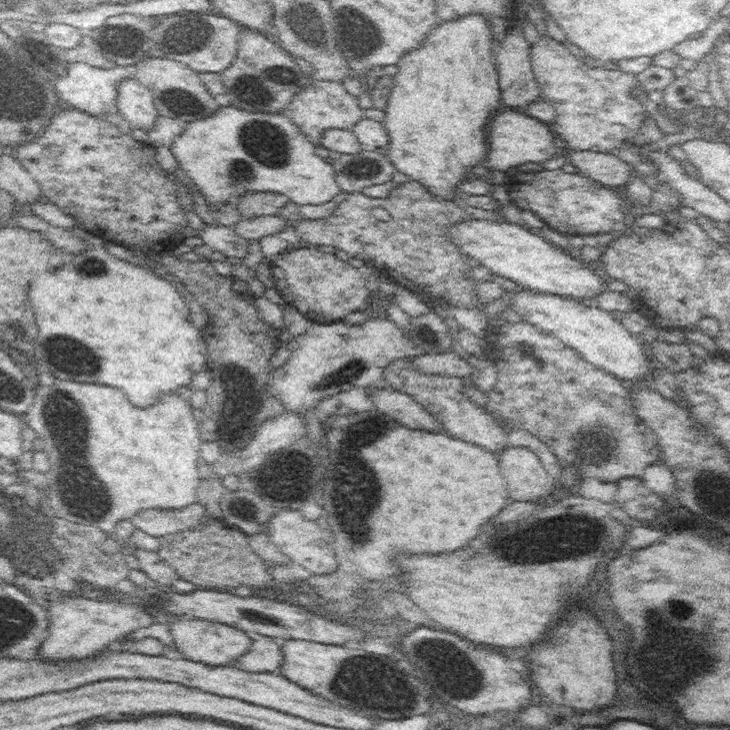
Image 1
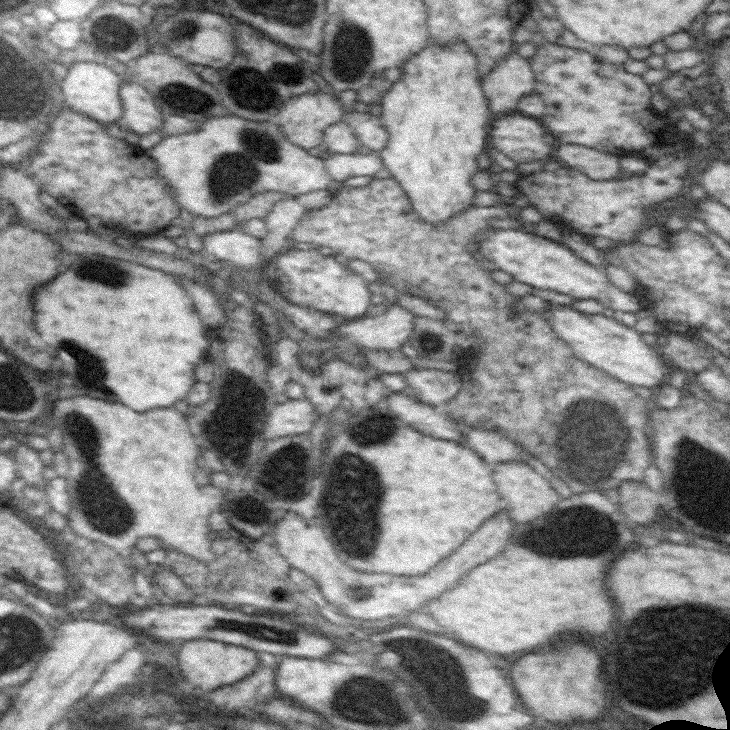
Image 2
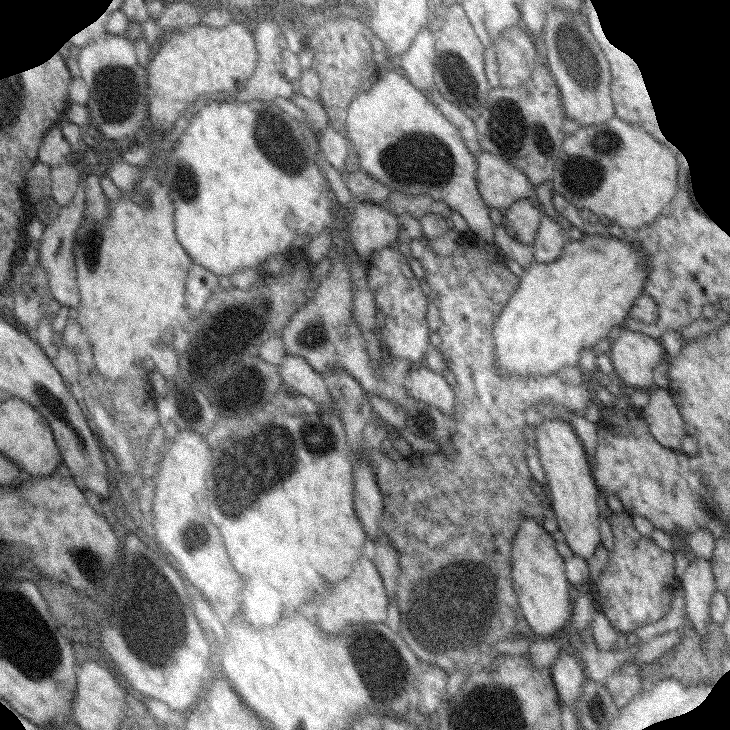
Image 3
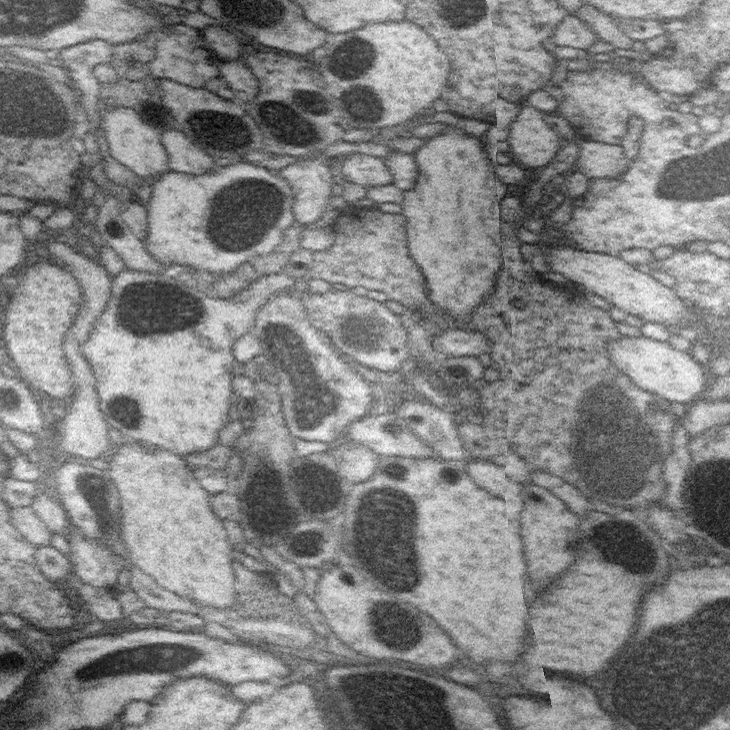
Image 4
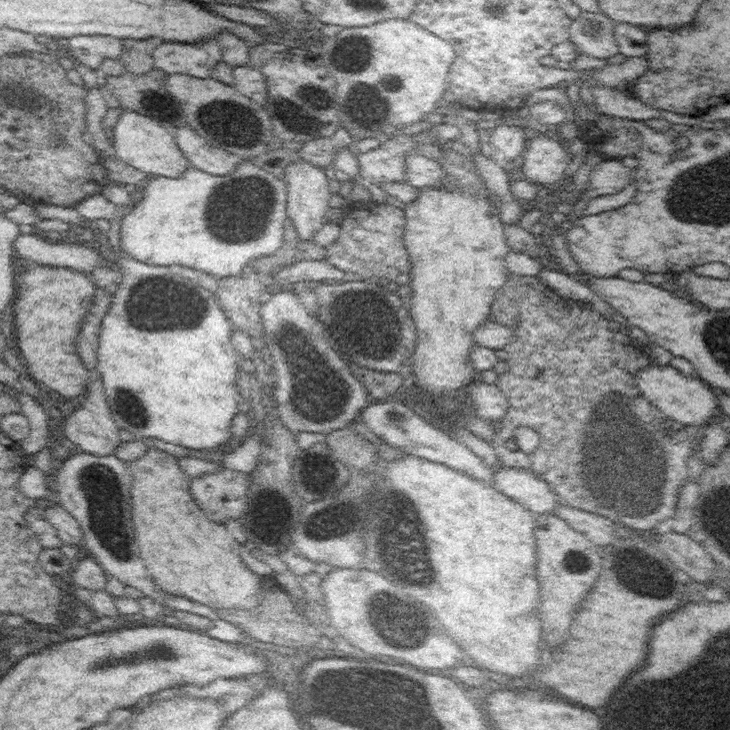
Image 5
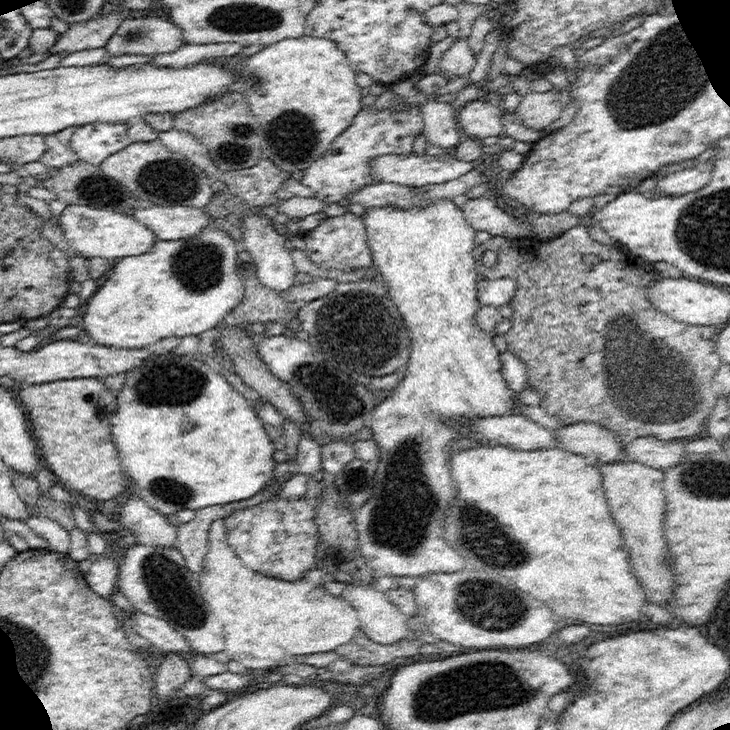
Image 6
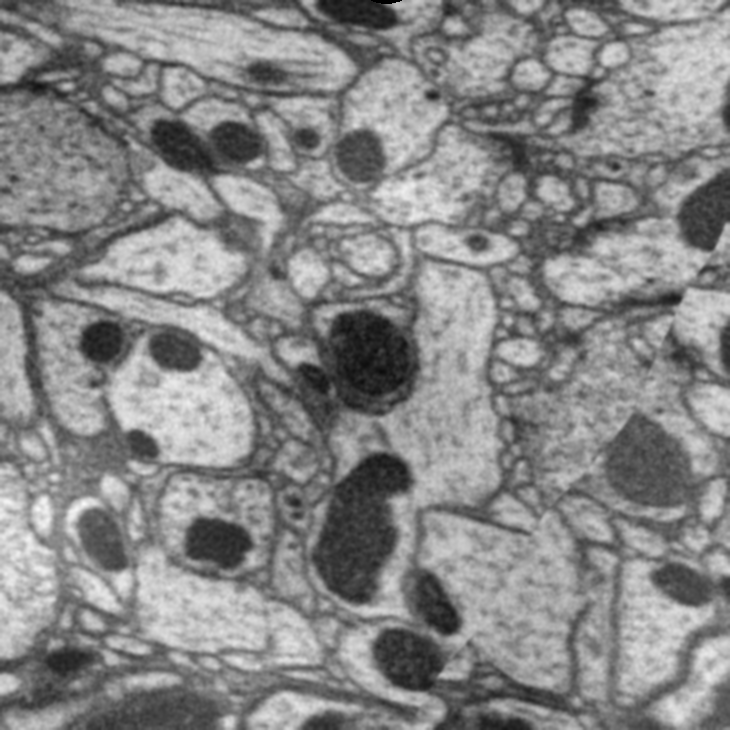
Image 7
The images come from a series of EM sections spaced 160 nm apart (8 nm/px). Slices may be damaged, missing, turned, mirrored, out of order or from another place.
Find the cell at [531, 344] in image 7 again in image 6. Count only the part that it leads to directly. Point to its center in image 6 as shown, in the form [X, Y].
[496, 292]

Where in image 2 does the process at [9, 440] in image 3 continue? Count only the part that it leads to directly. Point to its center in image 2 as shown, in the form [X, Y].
[209, 664]

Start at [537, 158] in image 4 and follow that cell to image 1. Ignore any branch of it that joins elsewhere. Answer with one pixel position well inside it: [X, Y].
[516, 138]

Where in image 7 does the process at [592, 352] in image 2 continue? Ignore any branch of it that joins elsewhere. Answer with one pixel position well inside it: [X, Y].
[728, 414]

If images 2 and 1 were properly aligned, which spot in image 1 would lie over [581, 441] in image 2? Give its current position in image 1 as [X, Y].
[591, 448]

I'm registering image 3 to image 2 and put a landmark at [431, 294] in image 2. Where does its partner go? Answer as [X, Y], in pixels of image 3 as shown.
[463, 382]

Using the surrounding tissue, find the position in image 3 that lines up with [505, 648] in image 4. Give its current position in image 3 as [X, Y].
[246, 644]

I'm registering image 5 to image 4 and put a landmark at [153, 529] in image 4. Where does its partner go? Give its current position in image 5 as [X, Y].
[151, 516]

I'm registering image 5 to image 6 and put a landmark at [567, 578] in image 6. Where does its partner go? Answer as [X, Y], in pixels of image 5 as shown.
[488, 632]

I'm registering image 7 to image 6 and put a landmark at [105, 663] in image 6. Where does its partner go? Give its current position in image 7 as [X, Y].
[15, 578]

